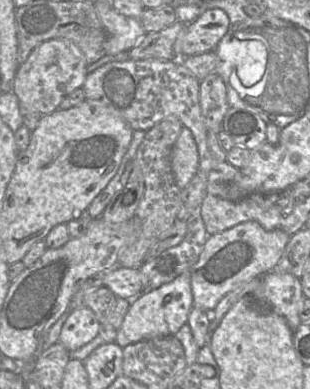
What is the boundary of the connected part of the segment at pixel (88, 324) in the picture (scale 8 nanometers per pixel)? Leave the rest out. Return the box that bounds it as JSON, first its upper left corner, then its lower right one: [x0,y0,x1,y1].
[58,307,101,352]

